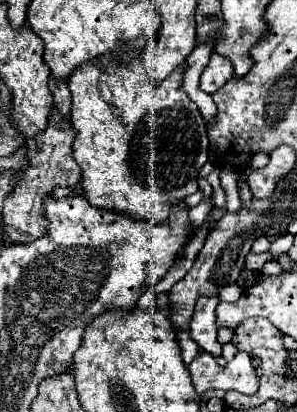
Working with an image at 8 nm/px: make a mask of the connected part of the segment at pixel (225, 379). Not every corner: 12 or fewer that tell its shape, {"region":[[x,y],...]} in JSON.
{"region":[[201,352],[187,366],[197,394],[211,388],[253,394],[259,386],[249,354],[223,368]]}

